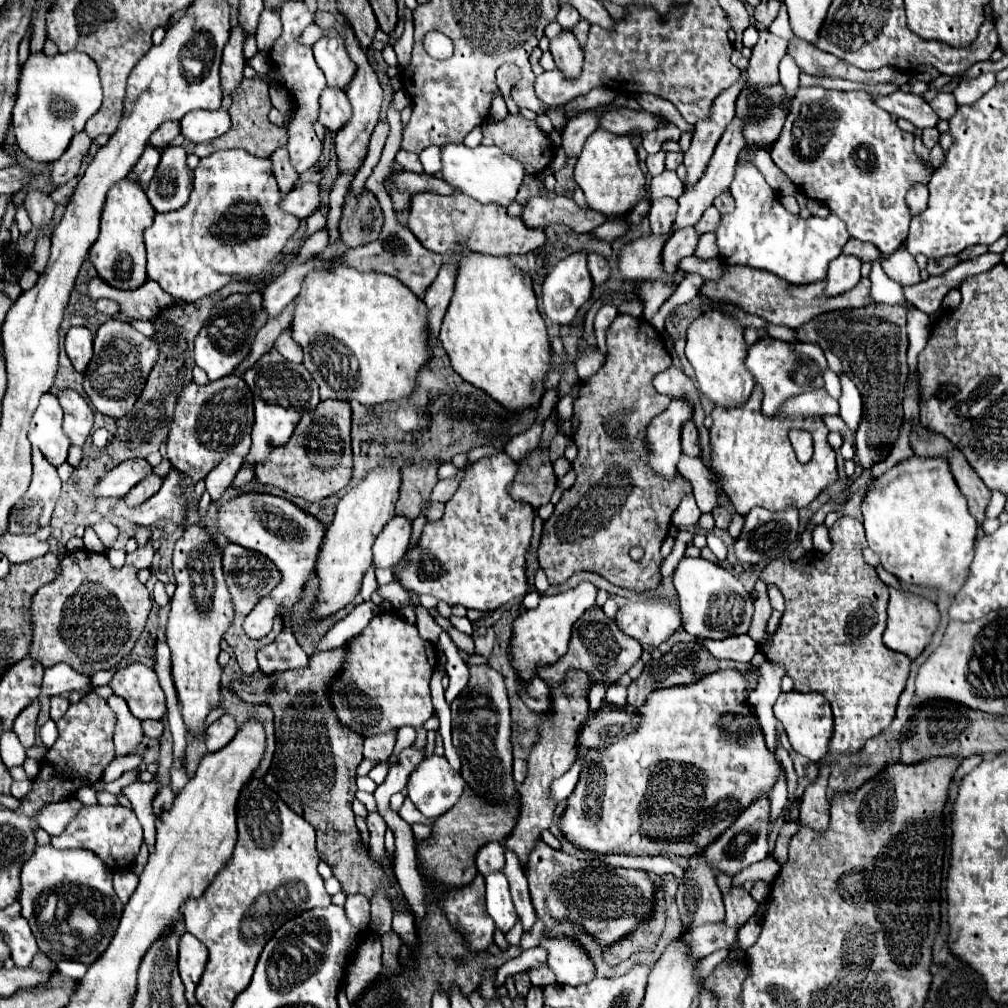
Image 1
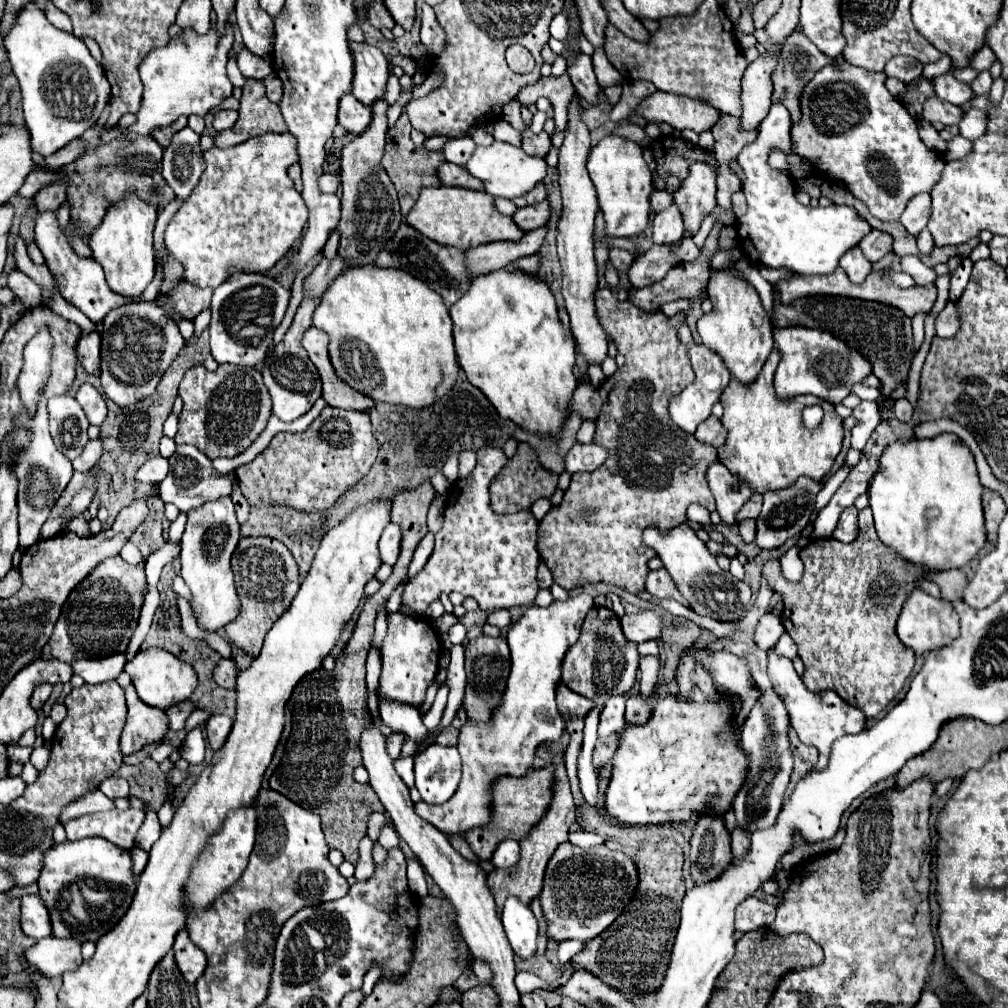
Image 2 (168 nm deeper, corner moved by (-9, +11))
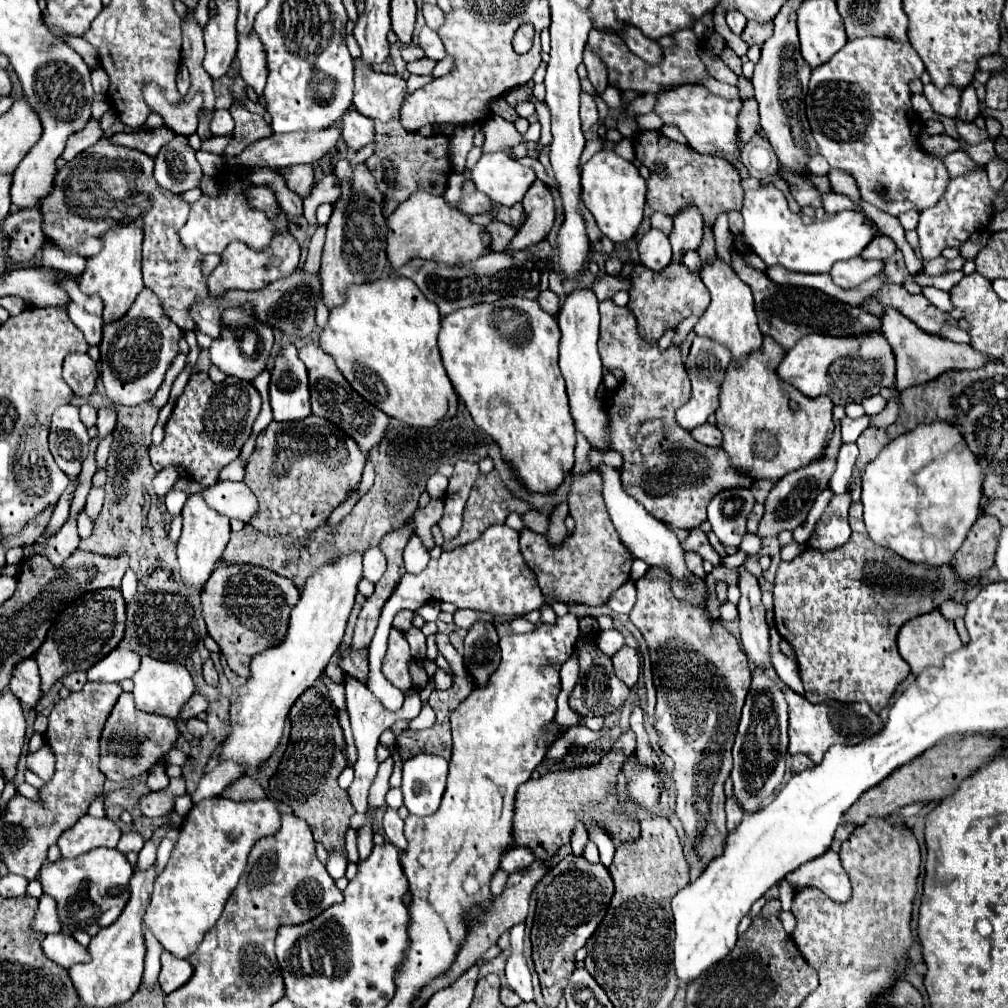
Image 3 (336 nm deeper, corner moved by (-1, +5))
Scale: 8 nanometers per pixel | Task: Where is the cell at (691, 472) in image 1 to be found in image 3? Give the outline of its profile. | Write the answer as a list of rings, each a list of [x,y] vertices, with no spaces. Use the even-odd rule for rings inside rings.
[[[748,488],[720,490],[708,504],[708,522],[724,546],[740,546],[746,534],[746,518],[754,506]]]

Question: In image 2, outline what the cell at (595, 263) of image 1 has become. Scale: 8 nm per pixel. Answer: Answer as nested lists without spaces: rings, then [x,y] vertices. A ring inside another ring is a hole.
[[[618,248],[610,250],[610,264],[612,264],[616,270],[626,272],[626,270],[632,266],[632,262],[634,262],[634,256],[632,256],[630,252],[618,250]]]

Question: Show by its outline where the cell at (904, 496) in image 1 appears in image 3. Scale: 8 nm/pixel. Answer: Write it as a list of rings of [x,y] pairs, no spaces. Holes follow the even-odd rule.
[[[946,422],[916,426],[912,432],[906,432],[884,446],[864,470],[862,504],[868,534],[876,544],[894,550],[910,562],[924,562],[930,566],[952,564],[956,550],[964,544],[968,530],[980,516],[982,482],[984,472],[956,426]]]

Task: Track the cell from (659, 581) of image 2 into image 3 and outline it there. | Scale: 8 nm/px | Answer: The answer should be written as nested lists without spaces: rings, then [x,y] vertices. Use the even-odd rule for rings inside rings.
[[[650,568],[646,576],[636,580],[638,598],[630,612],[630,620],[644,634],[650,658],[652,658],[652,674],[658,692],[656,704],[656,730],[662,736],[660,744],[664,754],[668,754],[674,762],[672,778],[676,784],[676,816],[680,818],[686,838],[694,846],[696,856],[706,868],[708,862],[718,858],[724,852],[726,842],[726,814],[724,814],[724,782],[732,770],[732,744],[740,720],[740,712],[750,690],[750,668],[748,658],[736,638],[724,630],[720,624],[714,624],[708,618],[704,608],[694,608],[688,602],[680,602],[670,592],[670,576],[664,568]]]

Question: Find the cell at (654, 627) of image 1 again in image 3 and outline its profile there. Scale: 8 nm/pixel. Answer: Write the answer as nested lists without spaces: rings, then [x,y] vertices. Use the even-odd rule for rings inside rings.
[[[612,628],[612,630],[602,630],[596,638],[596,644],[600,650],[604,650],[604,654],[608,656],[614,656],[622,646],[624,646],[624,636],[618,628]]]

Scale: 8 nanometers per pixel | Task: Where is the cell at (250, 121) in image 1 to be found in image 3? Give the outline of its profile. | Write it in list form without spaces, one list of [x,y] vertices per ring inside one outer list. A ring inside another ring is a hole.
[[[234,102],[230,106],[230,114],[236,122],[236,128],[234,128],[234,134],[232,134],[234,138],[230,140],[230,144],[222,152],[224,158],[238,156],[248,144],[252,144],[260,138],[268,138],[272,134],[272,128],[266,124],[266,120],[260,114],[252,114],[250,110],[246,110],[242,104]]]

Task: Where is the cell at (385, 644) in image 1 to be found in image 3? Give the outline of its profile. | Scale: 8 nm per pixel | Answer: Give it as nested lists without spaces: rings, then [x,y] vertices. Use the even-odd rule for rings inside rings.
[[[392,628],[390,638],[388,638],[388,652],[386,652],[384,664],[382,664],[382,672],[402,692],[412,690],[412,676],[408,670],[410,662],[412,662],[412,654],[410,654],[410,646],[408,646],[404,634],[400,630]]]

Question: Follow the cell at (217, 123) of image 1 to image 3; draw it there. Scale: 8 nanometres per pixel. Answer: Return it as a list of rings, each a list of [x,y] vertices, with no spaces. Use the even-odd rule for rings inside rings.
[[[214,110],[212,114],[212,122],[210,122],[210,130],[214,136],[226,136],[234,130],[234,120],[230,116],[228,110]]]

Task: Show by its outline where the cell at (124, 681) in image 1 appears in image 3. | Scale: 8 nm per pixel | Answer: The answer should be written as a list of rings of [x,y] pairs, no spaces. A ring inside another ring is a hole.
[[[142,656],[140,668],[132,676],[134,682],[134,704],[138,710],[144,710],[148,714],[160,714],[168,718],[178,718],[180,708],[184,702],[194,694],[194,682],[190,672],[180,666],[178,662],[162,662],[150,656]]]

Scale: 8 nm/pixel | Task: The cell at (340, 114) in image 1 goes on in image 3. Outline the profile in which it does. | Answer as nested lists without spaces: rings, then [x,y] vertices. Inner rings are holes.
[[[350,108],[348,114],[344,114],[342,118],[342,138],[346,140],[348,148],[354,152],[360,150],[368,142],[372,142],[372,136],[374,136],[374,122],[356,112],[354,108]]]

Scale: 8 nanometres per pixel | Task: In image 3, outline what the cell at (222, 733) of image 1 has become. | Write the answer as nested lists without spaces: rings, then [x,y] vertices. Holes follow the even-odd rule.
[[[190,718],[190,720],[186,722],[186,728],[188,728],[188,732],[190,732],[194,738],[202,738],[202,736],[206,736],[206,732],[208,732],[206,722],[200,722],[200,720],[196,720],[196,718]]]

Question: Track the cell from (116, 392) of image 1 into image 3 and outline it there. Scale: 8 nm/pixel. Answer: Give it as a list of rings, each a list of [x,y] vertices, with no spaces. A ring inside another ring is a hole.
[[[144,288],[120,320],[104,324],[100,342],[100,378],[104,382],[106,398],[112,404],[122,406],[148,402],[160,388],[166,370],[178,354],[180,336],[180,328],[164,314],[160,298]]]

